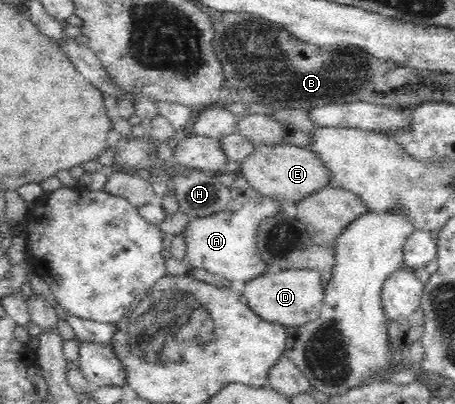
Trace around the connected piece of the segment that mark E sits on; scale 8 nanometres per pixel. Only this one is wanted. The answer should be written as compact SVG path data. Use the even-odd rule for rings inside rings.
M286 143L275 146L257 145L256 151L239 165L236 174L244 176L256 191L281 202L287 200L294 203L319 189L330 187L333 180L333 173L316 151Z

